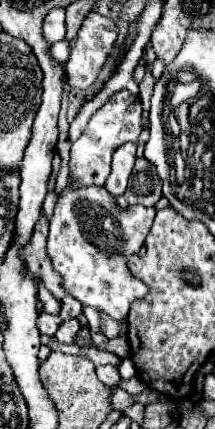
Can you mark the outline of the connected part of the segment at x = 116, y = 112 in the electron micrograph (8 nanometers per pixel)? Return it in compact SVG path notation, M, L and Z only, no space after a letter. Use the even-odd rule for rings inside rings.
M128 91L114 93L88 121L82 135L72 143L70 149L70 173L76 177L78 187L84 185L104 185L106 177L110 175L110 161L112 153L128 141L138 141L140 135L140 99Z

